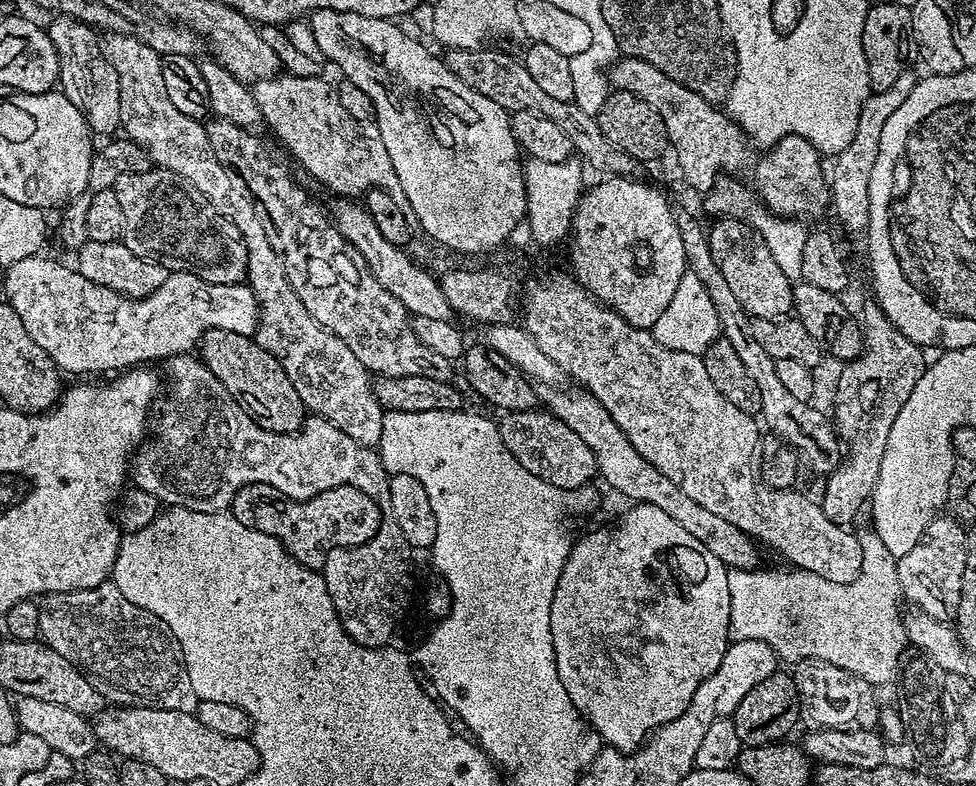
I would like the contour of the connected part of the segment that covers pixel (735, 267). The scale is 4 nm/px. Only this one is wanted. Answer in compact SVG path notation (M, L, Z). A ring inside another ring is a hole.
M720 218L713 228L707 229L708 246L714 266L726 278L730 285L730 294L738 298L742 310L749 317L770 318L778 320L792 312L793 281L782 274L778 262L774 262L774 254L766 250L766 242L744 218Z

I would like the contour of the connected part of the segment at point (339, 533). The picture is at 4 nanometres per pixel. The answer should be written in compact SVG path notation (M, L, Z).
M243 484L234 494L230 511L242 526L278 538L295 560L313 570L323 569L330 550L353 548L374 538L382 519L377 502L352 485L334 486L308 500L292 500L269 484Z

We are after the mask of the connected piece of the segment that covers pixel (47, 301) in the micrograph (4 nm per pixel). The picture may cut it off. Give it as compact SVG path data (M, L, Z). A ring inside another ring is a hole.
M34 254L30 258L22 258L22 262L9 264L5 272L8 273L4 276L3 299L12 307L14 314L18 314L18 318L22 318L22 326L26 326L30 338L34 338L34 342L38 342L38 346L42 346L42 350L46 350L46 354L50 354L50 358L55 362L56 367L64 374L68 374L68 372L110 372L114 368L120 368L116 370L124 370L129 366L136 366L144 362L140 360L150 360L154 356L168 358L177 353L189 353L195 349L200 337L203 336L204 331L207 329L230 330L232 333L253 337L260 320L260 307L256 295L254 295L252 288L247 283L222 284L206 282L205 279L198 278L192 272L169 271L166 282L162 282L162 286L158 286L158 290L154 290L149 296L143 298L124 296L122 293L110 290L106 286L98 286L94 282L90 282L90 278L83 276L75 267L69 266L67 268L66 265L59 264L56 260L47 260L44 254Z

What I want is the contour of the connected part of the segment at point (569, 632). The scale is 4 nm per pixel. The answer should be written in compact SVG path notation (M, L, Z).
M639 502L631 505L632 509L617 522L613 528L600 528L597 532L588 532L581 540L577 539L568 552L562 574L558 578L558 586L554 590L554 602L550 602L550 634L554 638L554 654L558 666L558 678L562 678L562 686L566 686L566 694L570 694L570 702L581 712L599 734L605 745L618 748L629 753L640 747L653 730L661 728L678 718L688 709L698 686L724 660L730 643L730 586L728 585L729 569L694 534L682 530L666 510L658 510L658 506L650 506Z

